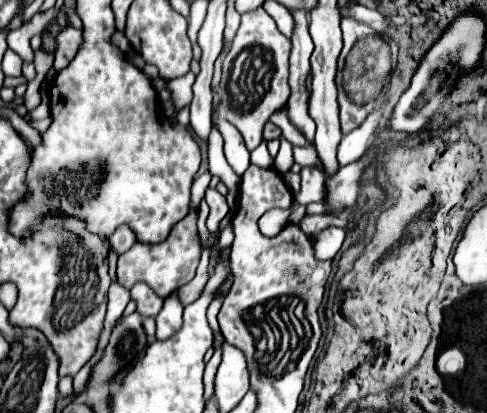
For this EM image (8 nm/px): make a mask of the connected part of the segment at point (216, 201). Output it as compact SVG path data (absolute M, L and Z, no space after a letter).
M207 188L205 202L209 206L209 216L207 216L207 222L205 224L207 224L207 230L209 232L215 232L219 228L219 222L227 216L229 206L227 206L225 196L221 196L215 188Z

